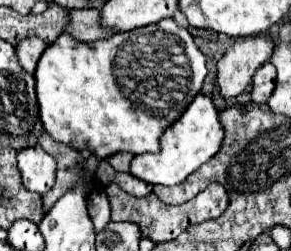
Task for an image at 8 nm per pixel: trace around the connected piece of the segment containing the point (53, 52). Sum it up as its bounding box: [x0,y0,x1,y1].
[35,19,205,159]

